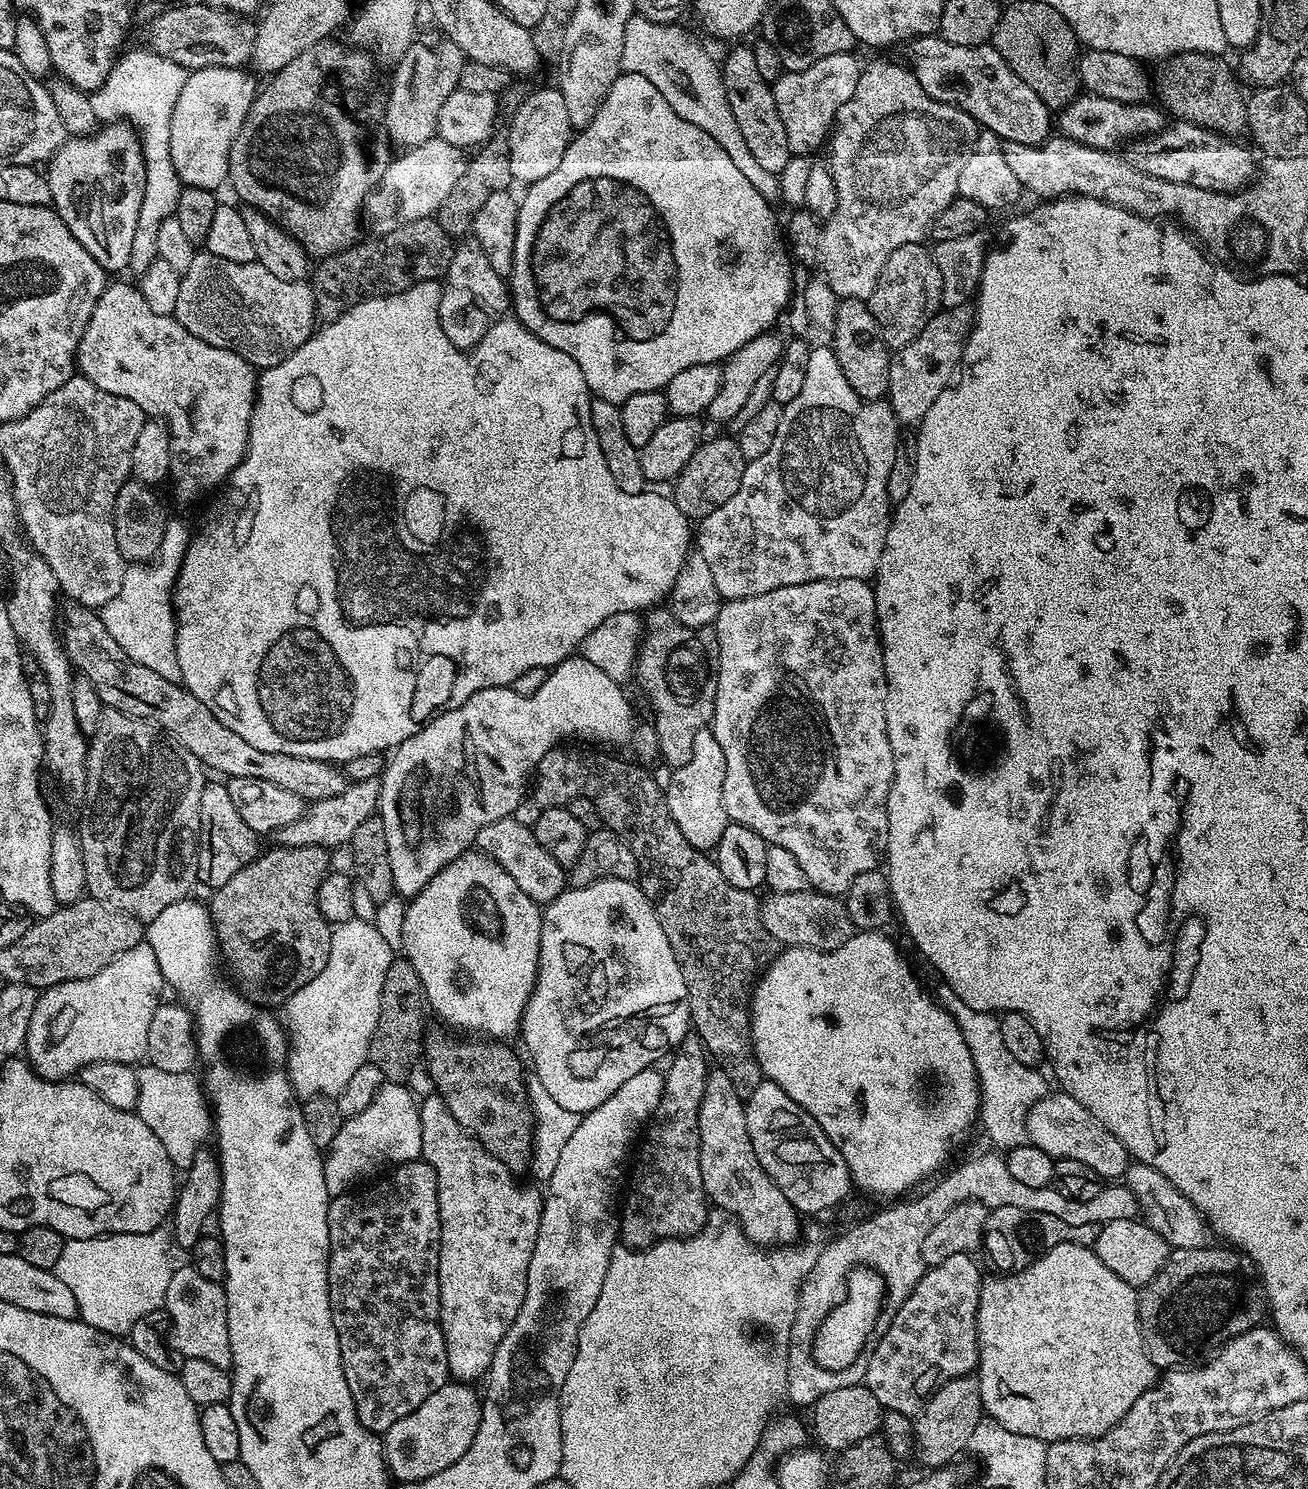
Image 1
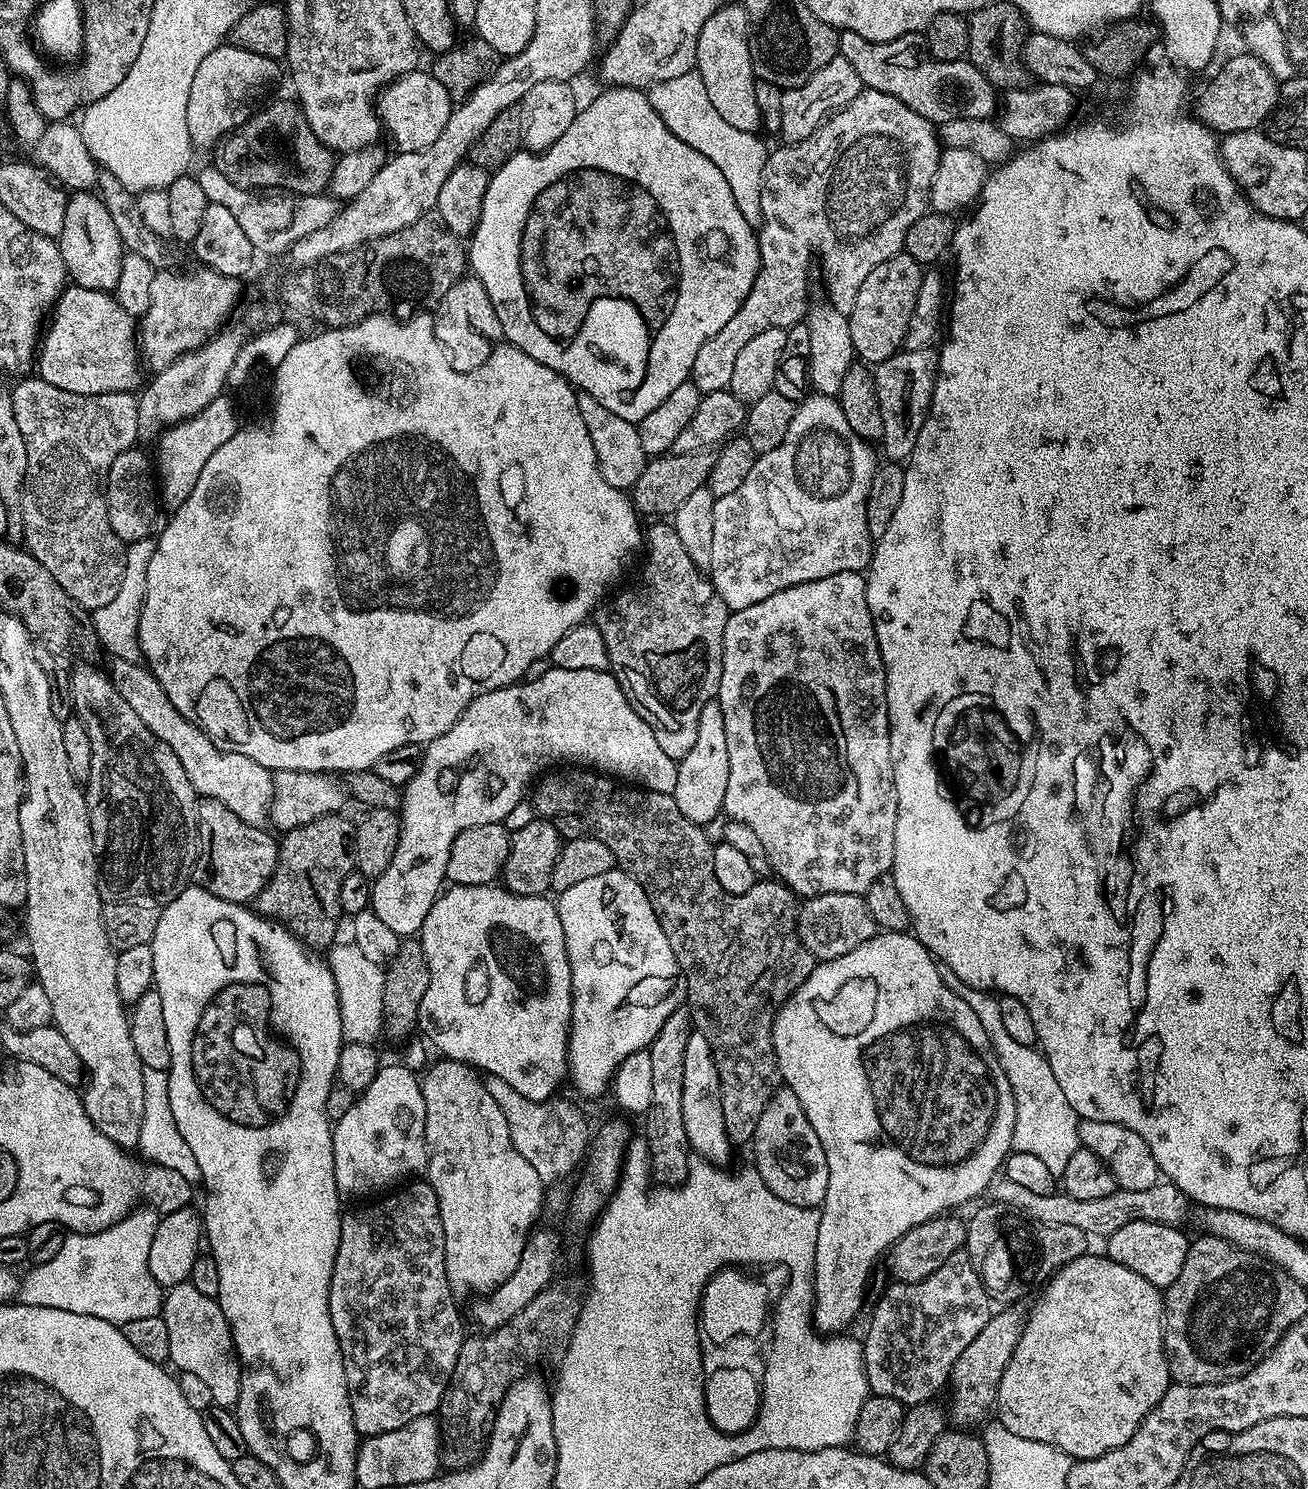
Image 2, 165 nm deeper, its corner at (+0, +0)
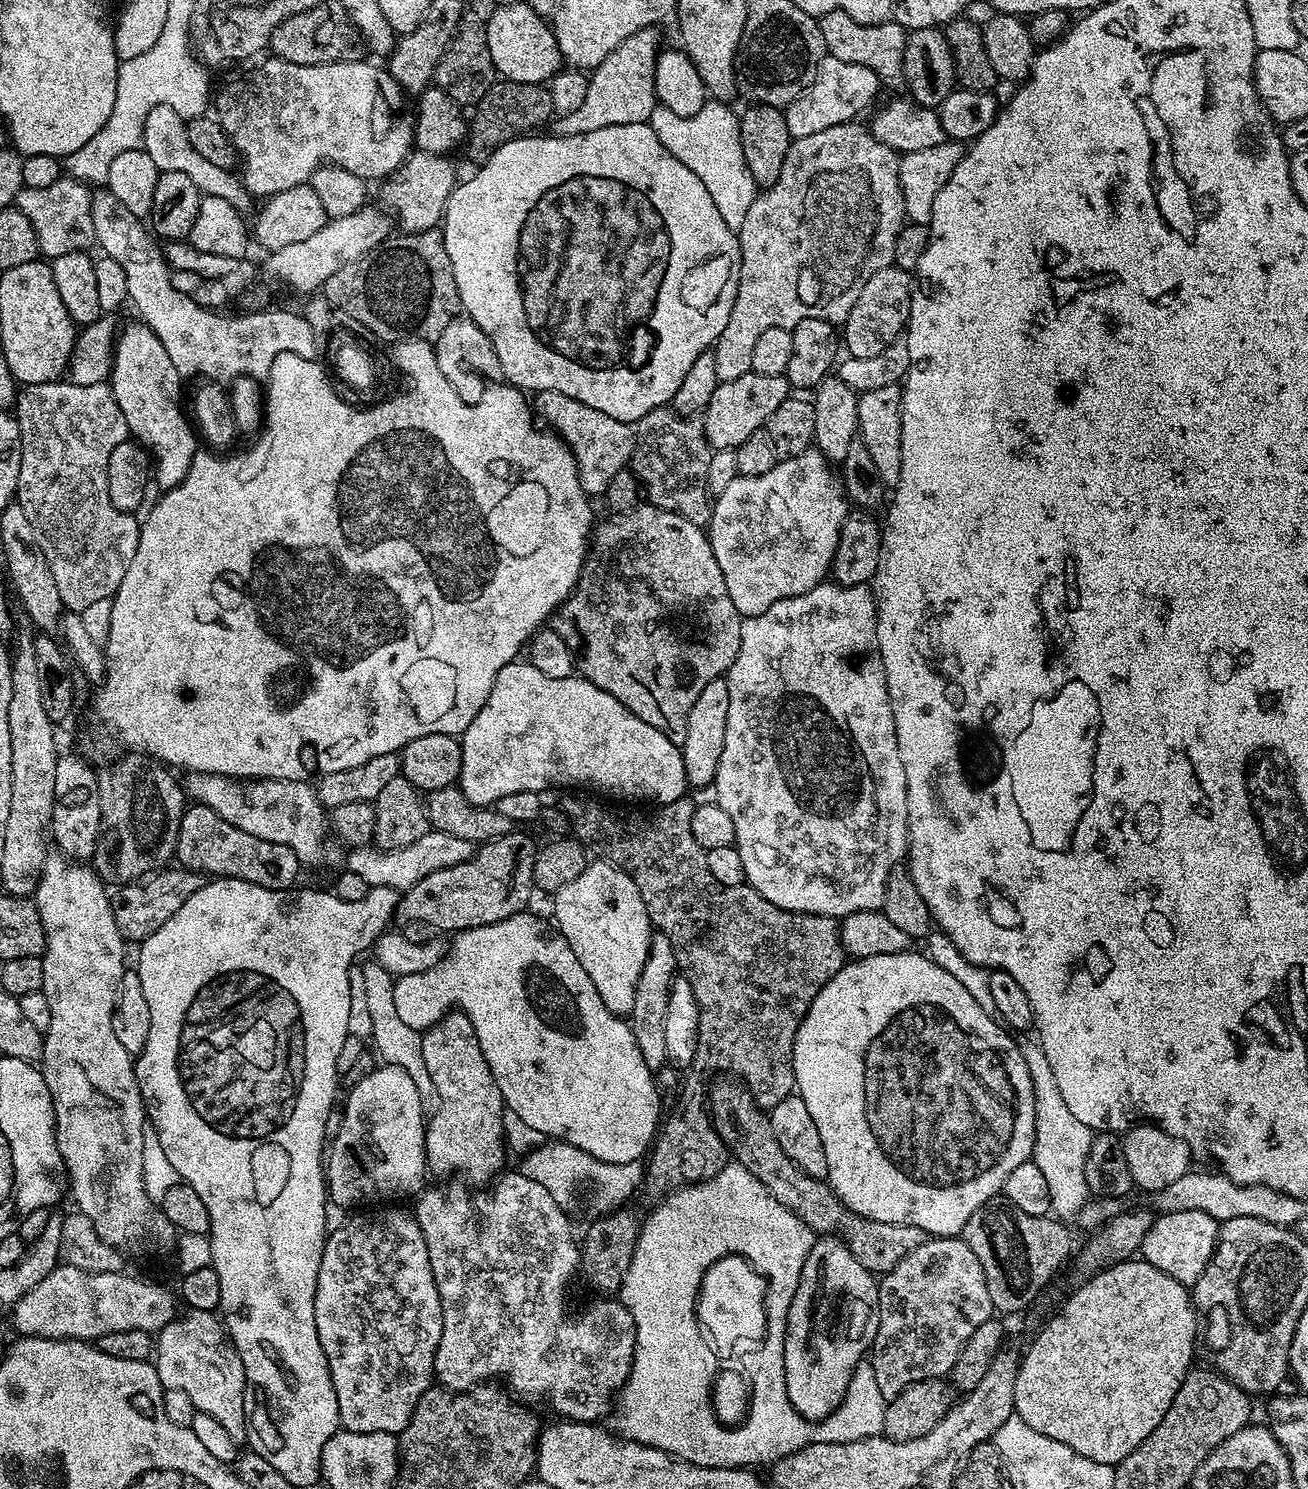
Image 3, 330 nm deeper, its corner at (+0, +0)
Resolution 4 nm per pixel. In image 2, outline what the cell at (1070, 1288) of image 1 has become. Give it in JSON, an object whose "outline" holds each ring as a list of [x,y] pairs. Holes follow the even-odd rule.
{"outline":[[[1085,1254],[1074,1258],[1074,1262],[1062,1266],[1057,1270],[1055,1276],[1043,1285],[1036,1305],[1033,1306],[1032,1312],[1030,1308],[1027,1313],[1022,1338],[1018,1342],[1018,1346],[1014,1346],[1014,1354],[1002,1374],[1002,1382],[998,1382],[994,1405],[995,1411],[1000,1411],[999,1424],[1006,1426],[1006,1430],[1010,1430],[1010,1434],[1018,1434],[1018,1438],[1030,1438],[1030,1442],[1046,1442],[1071,1456],[1073,1461],[1098,1458],[1103,1452],[1109,1452],[1118,1446],[1126,1446],[1126,1442],[1130,1442],[1130,1438],[1134,1438],[1134,1434],[1146,1418],[1146,1414],[1150,1414],[1150,1410],[1154,1410],[1154,1406],[1158,1406],[1162,1394],[1166,1394],[1170,1383],[1168,1363],[1164,1353],[1164,1298],[1161,1289],[1146,1282],[1146,1278],[1134,1274],[1134,1270],[1126,1270],[1126,1266],[1118,1266],[1118,1262],[1109,1260],[1107,1255],[1092,1255]]]}

